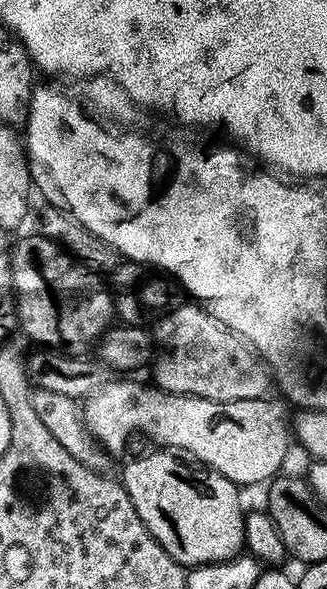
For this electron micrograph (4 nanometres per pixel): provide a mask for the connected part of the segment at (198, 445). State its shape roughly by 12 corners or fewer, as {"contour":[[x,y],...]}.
{"contour":[[112,379],[84,422],[119,454],[132,432],[238,486],[283,469],[287,403],[218,402]]}

